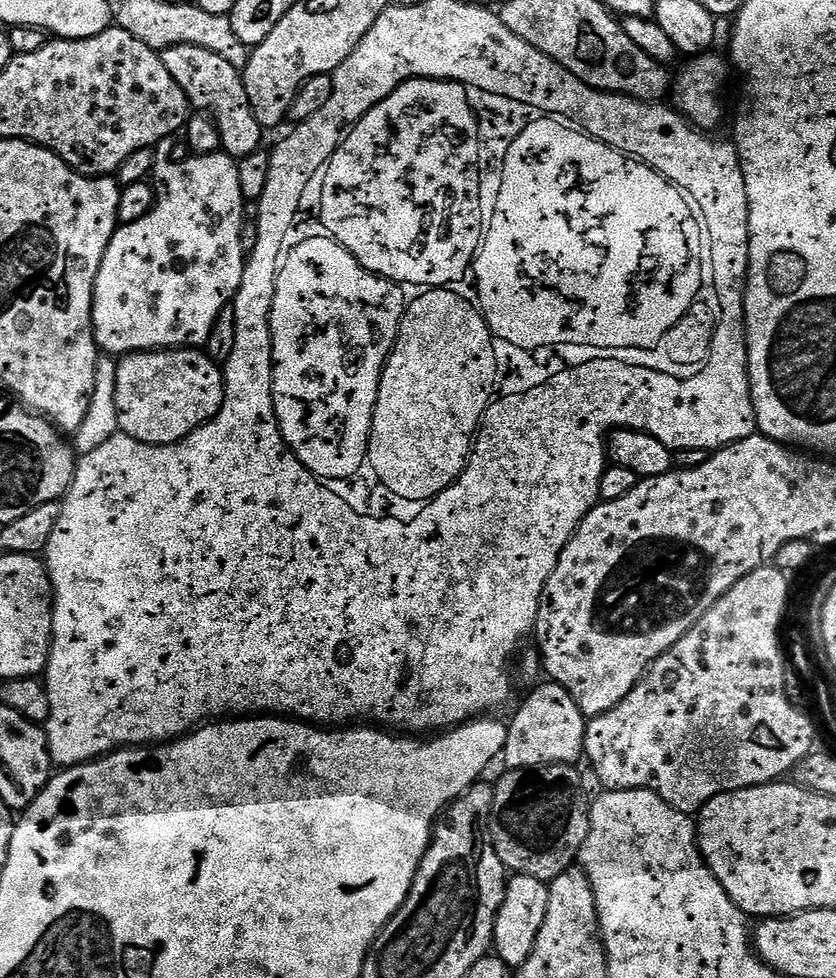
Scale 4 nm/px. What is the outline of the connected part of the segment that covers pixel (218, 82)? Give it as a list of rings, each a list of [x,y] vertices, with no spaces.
[[[170,46],[160,53],[162,66],[170,70],[170,78],[182,86],[189,105],[211,116],[218,126],[221,149],[233,158],[249,156],[261,151],[260,144],[266,130],[254,118],[254,110],[246,98],[246,86],[241,69],[230,66],[226,58],[214,54],[214,50],[202,50],[202,46]]]

